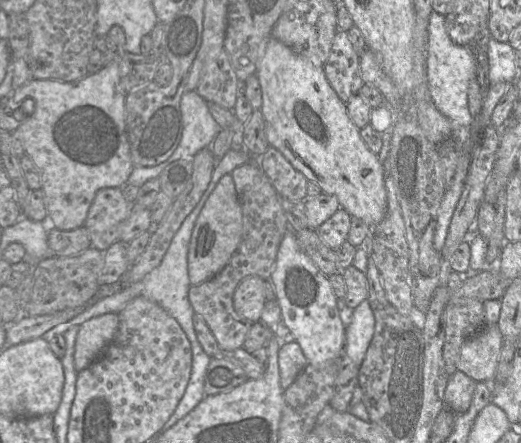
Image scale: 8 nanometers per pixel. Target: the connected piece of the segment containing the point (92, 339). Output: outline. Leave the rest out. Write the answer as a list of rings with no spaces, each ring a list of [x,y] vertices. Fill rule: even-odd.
[[[105,313],[80,325],[74,353],[74,366],[79,373],[97,360],[113,340],[119,326],[118,313]]]

